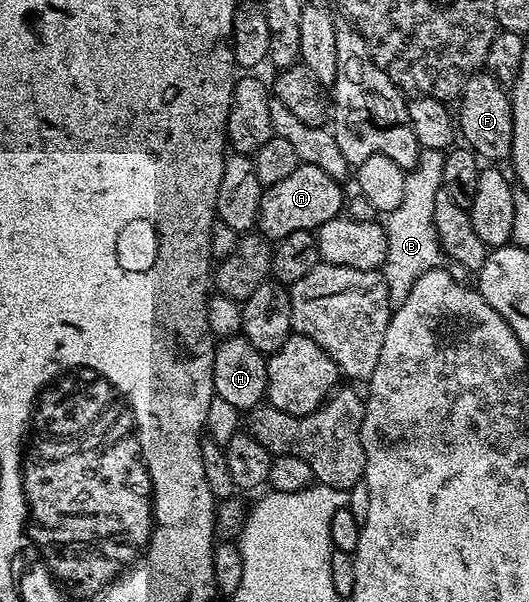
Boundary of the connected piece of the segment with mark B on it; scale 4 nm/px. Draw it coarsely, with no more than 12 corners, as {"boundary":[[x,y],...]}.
{"boundary":[[422,149],[384,219],[392,309],[442,265],[444,151]]}

